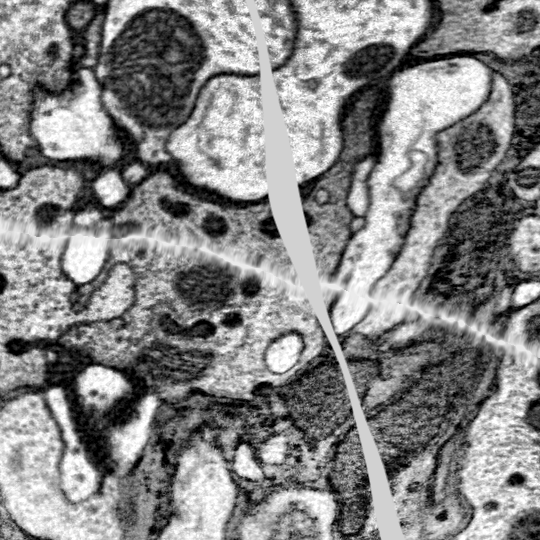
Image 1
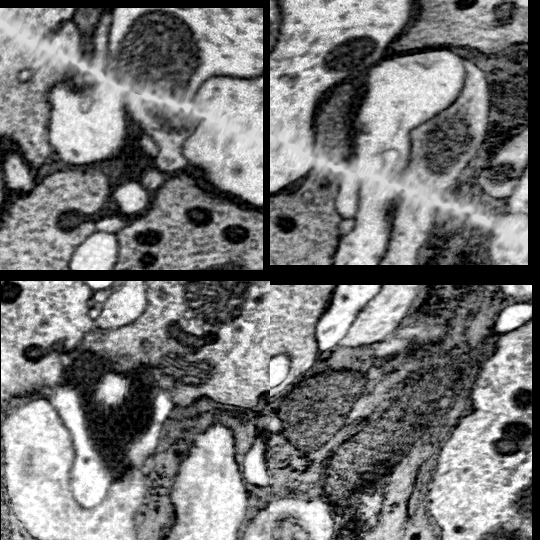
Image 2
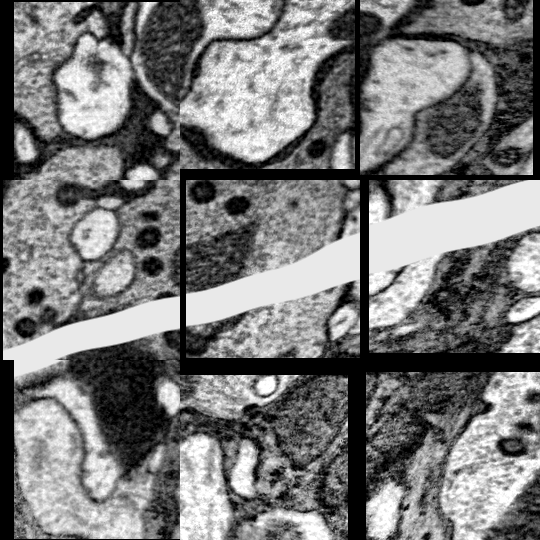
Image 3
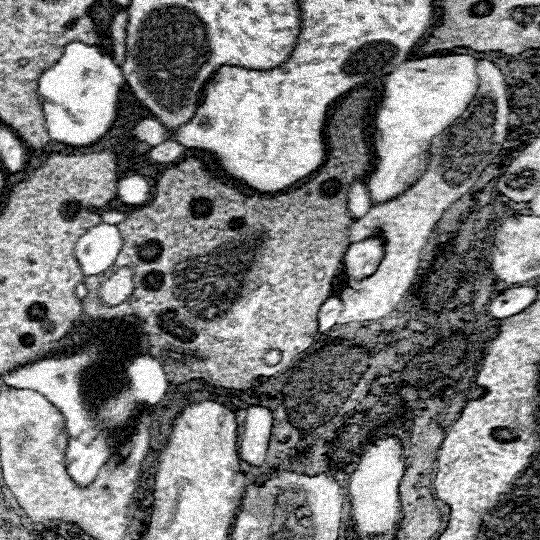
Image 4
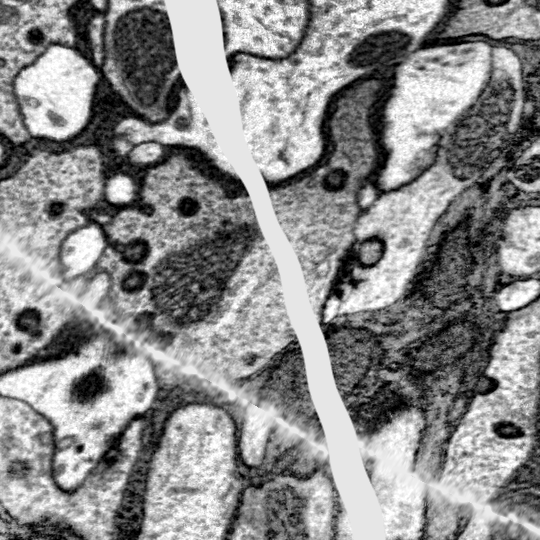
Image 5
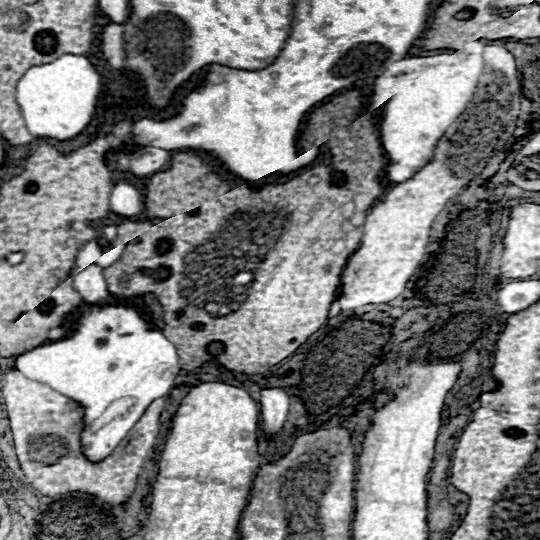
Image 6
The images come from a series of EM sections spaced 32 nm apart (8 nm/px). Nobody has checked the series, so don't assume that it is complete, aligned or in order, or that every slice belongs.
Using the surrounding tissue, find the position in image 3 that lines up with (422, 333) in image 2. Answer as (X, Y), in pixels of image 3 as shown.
(436, 322)

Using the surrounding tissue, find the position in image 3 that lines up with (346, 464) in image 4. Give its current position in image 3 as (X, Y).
(339, 495)

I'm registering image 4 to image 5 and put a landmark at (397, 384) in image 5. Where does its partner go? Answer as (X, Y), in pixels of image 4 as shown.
(392, 391)

